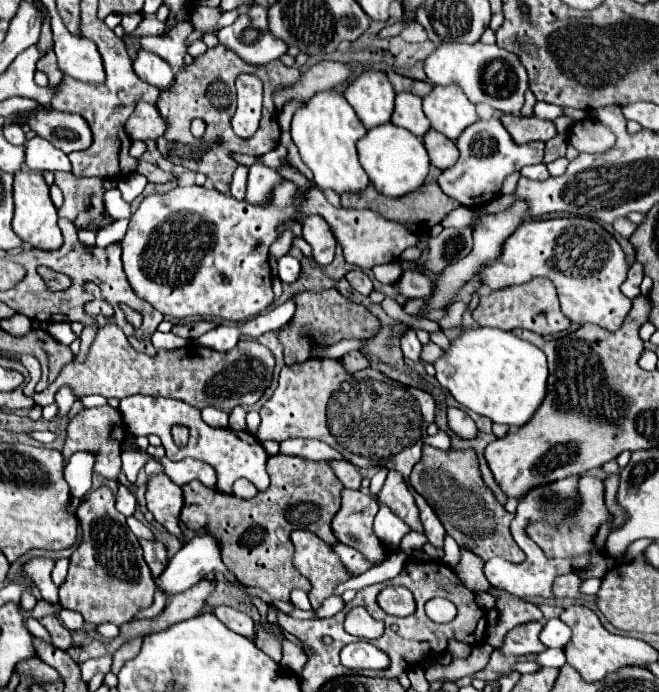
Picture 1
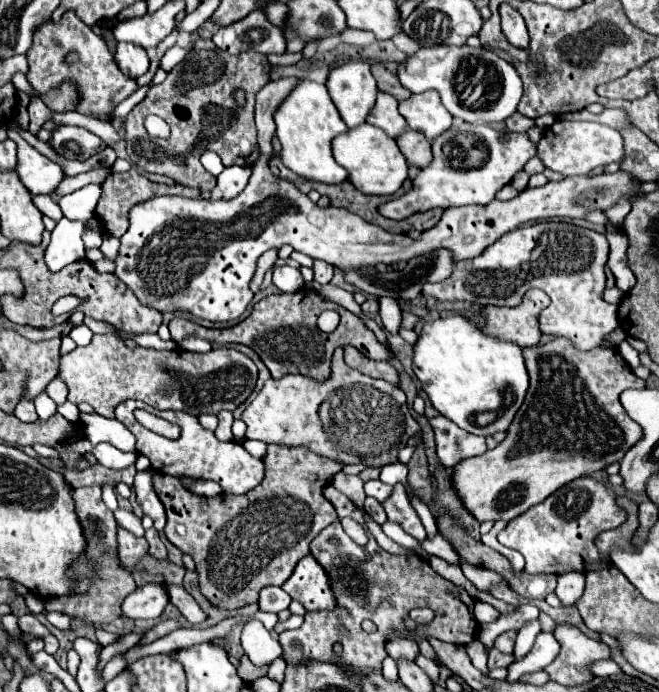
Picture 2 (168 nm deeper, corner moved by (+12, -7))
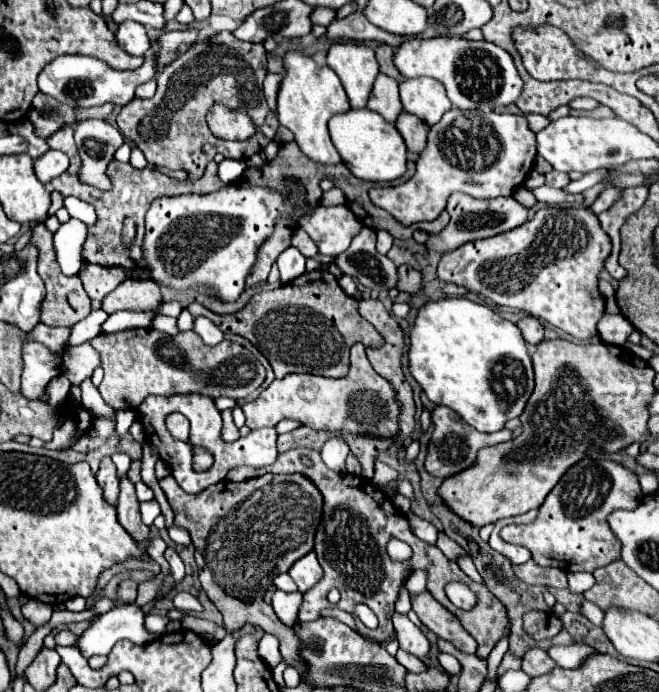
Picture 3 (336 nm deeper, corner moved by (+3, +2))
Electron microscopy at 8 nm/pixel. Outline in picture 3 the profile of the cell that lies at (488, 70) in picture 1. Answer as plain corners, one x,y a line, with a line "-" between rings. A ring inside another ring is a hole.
403,39
393,55
393,63
403,77
433,77
445,85
447,97
457,109
493,111
495,107
515,103
521,95
521,77
513,65
511,55
487,41
451,39

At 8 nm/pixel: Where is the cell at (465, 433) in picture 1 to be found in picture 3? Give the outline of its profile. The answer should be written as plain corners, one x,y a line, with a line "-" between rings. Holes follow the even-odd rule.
437,405
431,411
431,421
435,425
435,431
433,431
431,441
427,445
425,471
429,471
429,475
439,477
439,479
447,479
451,475
457,475
463,469
467,469
469,465
473,465
479,449
513,439
513,431
509,431
509,429
501,429
497,433
479,433
471,425
465,425
465,421
461,421
461,417
457,417
457,413
453,413
453,409
443,407
443,405

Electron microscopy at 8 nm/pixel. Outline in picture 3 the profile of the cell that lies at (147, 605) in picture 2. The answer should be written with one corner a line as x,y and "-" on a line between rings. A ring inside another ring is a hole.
117,605
109,613
97,617
79,637
77,647
85,659
93,655
107,655
117,641
131,641
145,645
157,635
147,633
143,625
143,611
137,605

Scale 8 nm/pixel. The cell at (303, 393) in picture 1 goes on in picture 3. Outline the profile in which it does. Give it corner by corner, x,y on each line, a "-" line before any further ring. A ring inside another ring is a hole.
355,343
351,347
351,367
343,379
325,379
315,375
287,375
275,379
255,401
245,403
243,413
249,429
275,427
283,419
295,419
311,429
323,429
331,433
349,431
373,437
399,437
399,405
395,391
387,379
375,373
365,347

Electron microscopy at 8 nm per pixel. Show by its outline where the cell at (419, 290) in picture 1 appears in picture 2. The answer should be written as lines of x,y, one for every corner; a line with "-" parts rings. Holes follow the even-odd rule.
540,222
504,234
476,258
456,262
452,276
438,284
426,284
422,296
450,302
468,300
482,306
516,306
522,302
522,294
530,288
540,288
552,300
540,314
540,330
566,336
580,350
592,350
604,344
604,336
618,328
616,304
602,300
606,260
608,240
604,234
566,222

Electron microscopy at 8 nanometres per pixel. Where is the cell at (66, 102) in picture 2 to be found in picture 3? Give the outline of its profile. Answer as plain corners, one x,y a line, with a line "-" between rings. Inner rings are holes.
61,55
49,65
45,65
45,69
39,73
39,91
55,97
61,103
77,103
79,107
97,107
105,103
115,103
123,107
133,99
135,87
153,79
155,75
157,75
155,57
147,57
139,69
117,71
95,57

